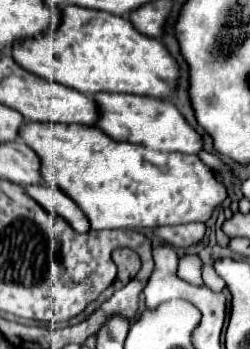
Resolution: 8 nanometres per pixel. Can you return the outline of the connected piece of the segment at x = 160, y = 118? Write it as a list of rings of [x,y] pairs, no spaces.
[[[94,94],[94,100],[100,102],[100,122],[96,122],[96,128],[104,130],[112,140],[126,140],[162,152],[198,154],[202,150],[200,134],[184,120],[172,102],[136,98],[136,94]]]

